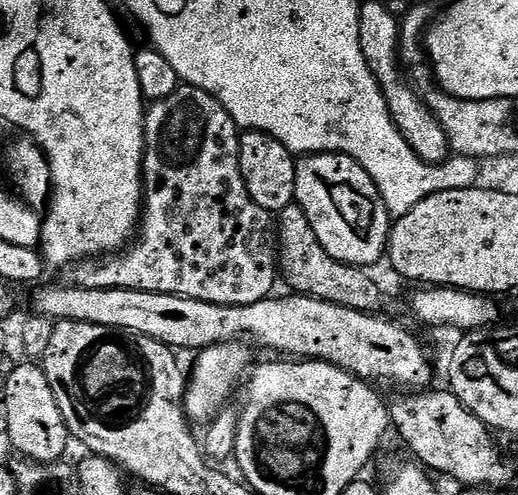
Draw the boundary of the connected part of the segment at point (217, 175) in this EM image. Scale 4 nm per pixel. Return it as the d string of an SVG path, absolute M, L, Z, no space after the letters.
M180 83L172 94L161 101L151 102L144 114L144 163L142 166L142 188L144 204L142 206L142 220L138 225L138 236L119 255L112 255L104 259L89 259L79 262L63 270L63 280L69 285L78 287L98 287L99 289L133 289L134 291L150 291L162 295L178 295L186 299L198 299L202 303L218 303L219 305L249 305L259 301L267 301L273 296L272 289L278 283L277 266L277 226L274 224L273 214L267 213L246 191L246 183L242 179L242 171L238 163L241 130L230 119L226 107L214 99L206 91L193 85Z

